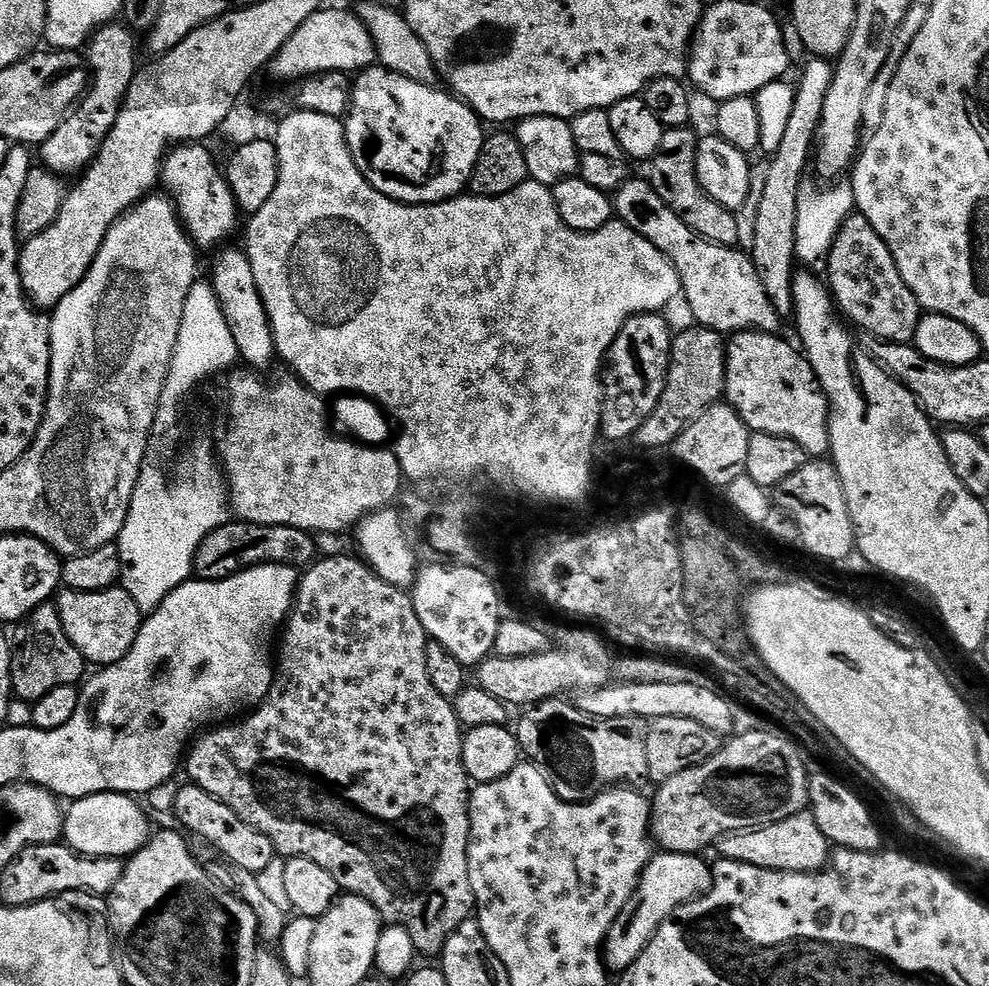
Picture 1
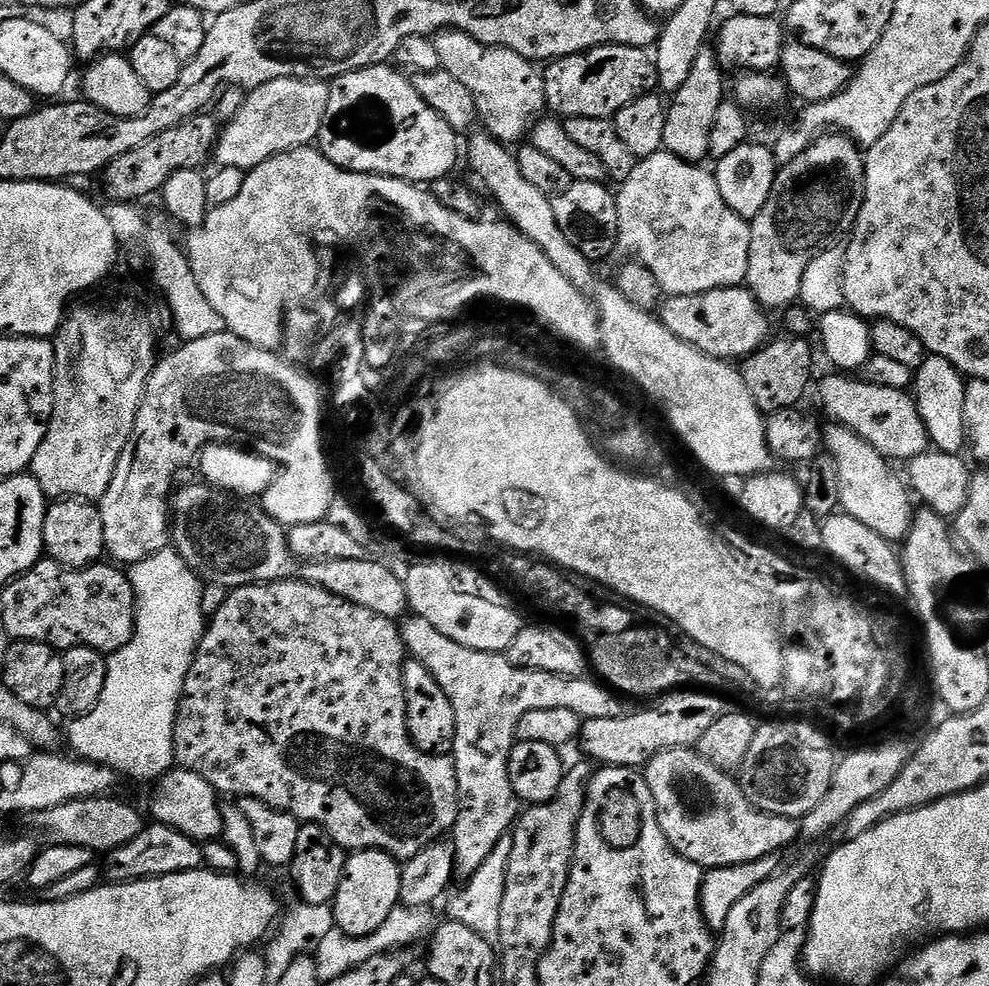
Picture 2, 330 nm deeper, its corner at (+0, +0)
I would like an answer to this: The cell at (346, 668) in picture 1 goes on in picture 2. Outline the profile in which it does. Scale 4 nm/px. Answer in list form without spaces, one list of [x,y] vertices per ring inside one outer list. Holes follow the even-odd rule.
[[[303,578],[275,580],[269,584],[247,584],[231,589],[225,596],[228,597],[217,606],[216,613],[213,616],[211,613],[200,638],[200,645],[196,647],[196,655],[192,657],[190,670],[186,674],[174,726],[176,764],[186,771],[201,775],[217,793],[228,795],[225,797],[258,798],[278,810],[288,812],[295,820],[317,824],[319,828],[328,831],[334,842],[352,852],[377,848],[378,851],[403,862],[426,850],[426,846],[447,837],[456,825],[460,809],[456,763],[452,761],[451,755],[435,756],[418,750],[412,740],[404,697],[406,649],[397,621],[382,618],[382,614],[374,614],[374,610],[366,610],[366,606],[346,602],[346,598],[338,598],[338,594],[330,594],[330,590],[322,590],[322,586],[311,584]]]

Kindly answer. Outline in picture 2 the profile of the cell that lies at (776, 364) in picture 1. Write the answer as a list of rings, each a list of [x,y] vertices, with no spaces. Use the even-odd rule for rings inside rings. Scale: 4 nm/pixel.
[[[835,422],[823,429],[822,448],[836,463],[842,511],[850,518],[858,518],[858,522],[874,530],[874,534],[882,534],[882,538],[889,542],[903,541],[914,515],[913,497],[909,485],[901,477],[901,481],[896,477],[892,469],[895,467],[885,456],[878,454],[870,442],[863,440],[854,430],[842,428]]]

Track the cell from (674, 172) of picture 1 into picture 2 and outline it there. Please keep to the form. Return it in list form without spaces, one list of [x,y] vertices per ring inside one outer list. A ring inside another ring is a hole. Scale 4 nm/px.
[[[706,46],[694,58],[694,67],[690,69],[690,78],[671,97],[667,105],[666,131],[663,132],[663,151],[674,154],[691,164],[700,164],[709,159],[710,130],[714,130],[714,113],[726,99],[724,93],[725,69],[721,68],[716,58],[716,49]]]

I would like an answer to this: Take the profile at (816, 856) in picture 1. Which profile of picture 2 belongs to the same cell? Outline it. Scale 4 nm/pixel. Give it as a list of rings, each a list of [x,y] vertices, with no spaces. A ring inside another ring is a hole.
[[[695,747],[675,748],[658,754],[646,765],[642,775],[650,786],[662,834],[666,834],[673,850],[705,870],[738,866],[742,862],[754,862],[763,856],[774,856],[783,853],[783,848],[790,847],[796,839],[801,839],[802,824],[799,819],[770,814],[755,808],[740,789],[737,777],[723,772],[718,766],[702,758]]]

